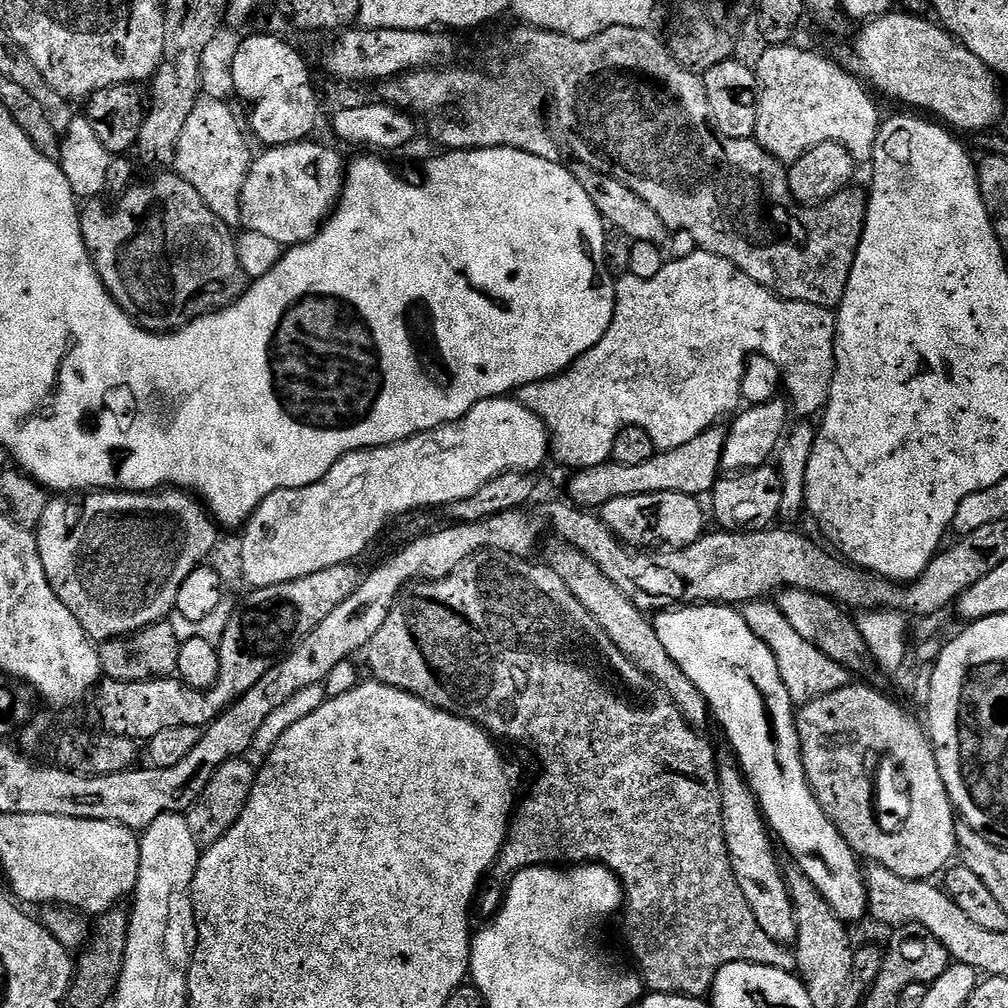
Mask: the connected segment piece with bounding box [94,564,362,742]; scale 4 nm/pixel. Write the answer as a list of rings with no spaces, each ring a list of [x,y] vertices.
[[[352,564],[330,566],[326,570],[318,570],[318,574],[310,574],[306,578],[298,578],[290,582],[282,582],[278,586],[252,588],[249,596],[233,610],[224,624],[224,633],[218,639],[220,669],[216,685],[207,690],[192,688],[179,678],[157,678],[154,680],[109,680],[101,679],[94,689],[96,696],[96,712],[100,715],[103,731],[112,732],[116,736],[128,736],[137,742],[147,742],[159,734],[163,728],[170,726],[190,726],[203,729],[212,723],[229,704],[233,704],[246,690],[250,690],[270,670],[273,664],[285,655],[300,637],[305,636],[318,624],[334,606],[346,602],[350,594],[354,594],[360,583],[361,573],[355,572]]]

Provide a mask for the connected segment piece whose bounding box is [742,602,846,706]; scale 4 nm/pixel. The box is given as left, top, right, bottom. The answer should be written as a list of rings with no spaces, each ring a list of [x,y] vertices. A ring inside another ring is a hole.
[[[749,602],[743,605],[742,613],[746,626],[750,628],[770,648],[770,654],[777,663],[778,674],[790,694],[793,705],[802,706],[817,696],[825,696],[845,687],[846,670],[838,662],[826,658],[822,650],[810,646],[806,638],[798,638],[786,618],[777,610],[772,602]]]

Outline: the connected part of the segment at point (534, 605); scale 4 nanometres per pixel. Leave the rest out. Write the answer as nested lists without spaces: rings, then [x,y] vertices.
[[[476,552],[441,580],[413,583],[396,597],[386,622],[382,622],[382,630],[374,634],[366,649],[368,664],[379,683],[422,698],[427,704],[433,704],[444,712],[453,712],[455,716],[472,720],[501,741],[521,740],[524,744],[536,747],[536,756],[544,763],[544,773],[537,778],[532,793],[519,801],[511,817],[508,835],[504,838],[500,856],[494,865],[497,878],[504,882],[523,868],[556,866],[561,862],[572,866],[603,864],[611,870],[620,879],[623,889],[624,936],[636,959],[635,971],[649,993],[671,992],[681,996],[703,997],[709,991],[716,971],[727,964],[761,964],[792,972],[796,966],[795,955],[785,945],[768,937],[758,926],[732,876],[720,822],[718,762],[712,758],[711,746],[700,737],[703,735],[697,729],[685,722],[672,699],[650,677],[642,674],[634,662],[627,660],[622,650],[610,642],[610,638],[606,638],[598,622],[594,622],[590,610],[586,610],[586,606],[582,606],[582,602],[570,594],[566,582],[562,582],[562,578],[558,578],[558,574],[554,574],[547,563],[532,562],[528,558],[507,556],[505,552]]]

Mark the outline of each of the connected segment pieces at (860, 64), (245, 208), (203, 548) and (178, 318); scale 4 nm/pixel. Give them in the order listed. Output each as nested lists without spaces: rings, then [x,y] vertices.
[[[893,10],[887,16],[867,21],[856,36],[855,71],[877,93],[880,91],[892,100],[913,104],[921,108],[916,110],[939,118],[953,129],[975,134],[995,129],[992,127],[1004,112],[997,73],[988,68],[978,54],[959,43],[947,28],[924,19],[928,18]]]
[[[301,142],[299,144],[278,144],[268,146],[263,149],[261,156],[257,155],[252,163],[248,166],[248,173],[244,178],[244,185],[240,194],[240,224],[247,231],[254,234],[263,234],[266,238],[274,238],[274,242],[278,242],[281,246],[291,246],[294,244],[304,244],[305,241],[312,239],[317,232],[320,231],[325,220],[328,219],[330,213],[335,209],[340,193],[344,187],[344,174],[346,171],[346,160],[343,160],[338,153],[332,148],[327,148],[324,144],[312,144],[313,142]]]
[[[171,486],[165,487],[163,490],[155,492],[126,492],[123,490],[96,490],[91,494],[83,497],[84,505],[80,508],[80,517],[76,520],[76,525],[68,532],[68,504],[64,498],[49,499],[46,510],[42,514],[39,524],[34,529],[36,545],[38,546],[38,558],[42,560],[42,570],[46,572],[46,582],[50,582],[50,590],[54,590],[54,594],[58,598],[58,602],[62,602],[62,606],[66,606],[66,610],[70,610],[70,614],[74,614],[74,618],[78,620],[84,631],[84,635],[92,642],[103,642],[106,640],[115,640],[118,636],[129,636],[132,632],[142,630],[151,624],[159,624],[165,619],[164,616],[169,611],[175,609],[176,599],[178,598],[178,590],[182,586],[182,582],[186,582],[186,578],[194,569],[201,567],[205,563],[204,560],[216,548],[216,531],[218,525],[212,519],[207,508],[195,495],[189,494],[184,490],[177,490]]]
[[[160,170],[157,172],[160,173],[153,180],[144,180],[141,184],[139,182],[133,183],[124,192],[119,193],[117,200],[120,201],[113,208],[107,208],[102,202],[103,199],[89,199],[85,203],[88,205],[83,205],[80,208],[80,229],[82,230],[84,245],[90,254],[96,273],[100,276],[100,280],[106,286],[108,293],[114,298],[114,302],[118,302],[120,309],[148,332],[170,332],[181,327],[185,323],[187,316],[192,318],[203,316],[206,312],[231,304],[233,300],[236,300],[244,292],[246,277],[242,266],[238,262],[233,233],[228,233],[231,231],[220,223],[219,218],[208,209],[206,202],[202,202],[198,190],[194,190],[194,186],[190,186],[190,182],[186,182],[181,176],[176,175],[175,171]]]

